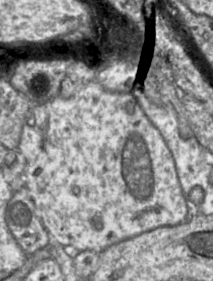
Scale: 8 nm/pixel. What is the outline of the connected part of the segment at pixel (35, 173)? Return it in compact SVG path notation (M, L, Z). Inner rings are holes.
M92 81L70 98L65 99L58 96L48 102L35 104L27 114L17 150L26 161L25 187L34 200L37 215L50 234L51 241L63 245L71 251L93 250L101 253L109 246L123 240L161 226L178 225L188 219L187 199L182 191L171 151L159 130L135 102L132 93L108 91L96 81Z

